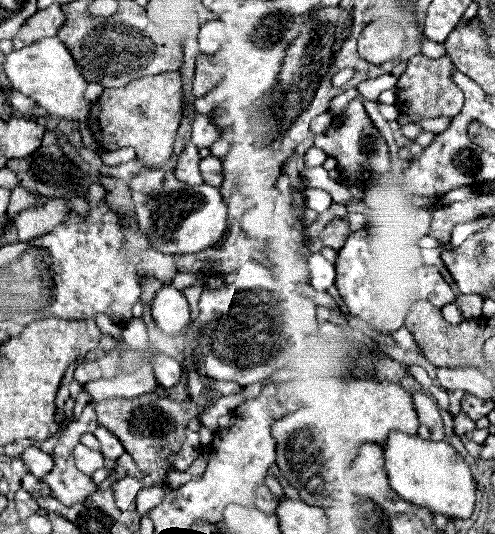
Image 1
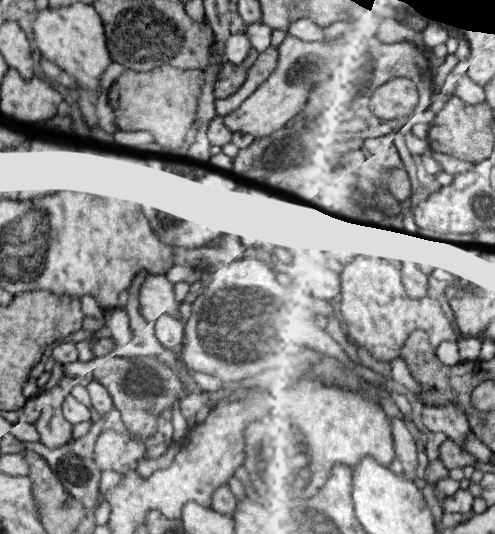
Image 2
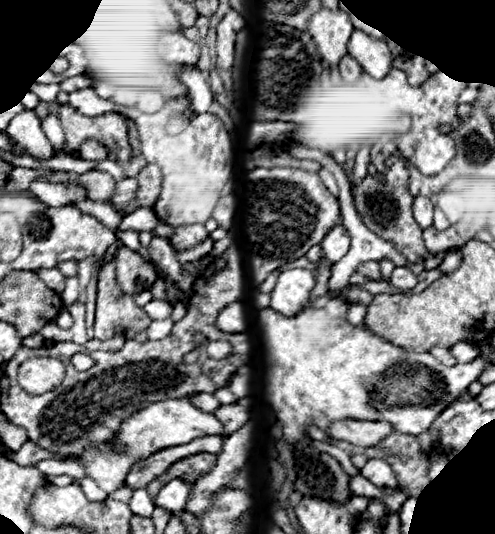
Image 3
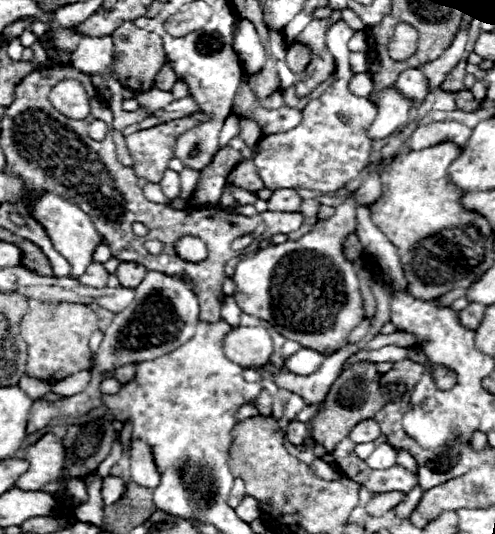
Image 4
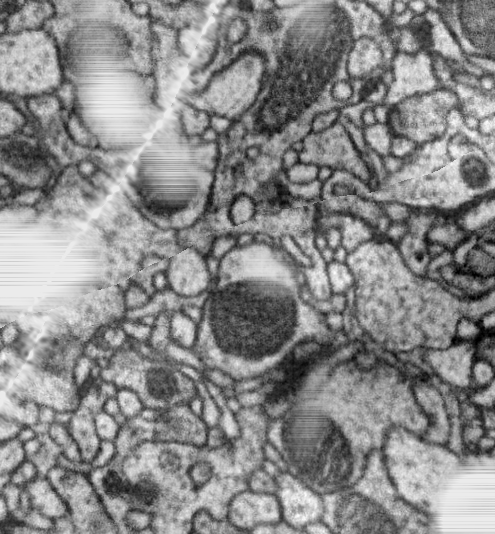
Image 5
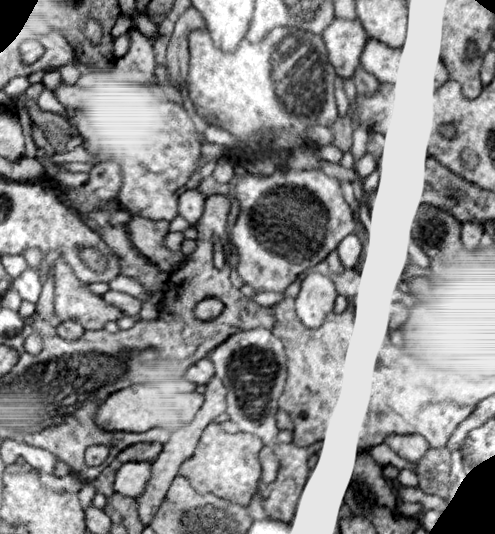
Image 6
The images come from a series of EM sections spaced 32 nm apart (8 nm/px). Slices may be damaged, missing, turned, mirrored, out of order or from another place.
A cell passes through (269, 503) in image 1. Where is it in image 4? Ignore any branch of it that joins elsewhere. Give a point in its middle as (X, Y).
(470, 317)

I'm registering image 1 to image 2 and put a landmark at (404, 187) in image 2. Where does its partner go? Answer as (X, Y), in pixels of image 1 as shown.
(383, 158)

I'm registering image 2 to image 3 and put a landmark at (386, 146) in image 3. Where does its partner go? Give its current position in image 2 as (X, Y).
(157, 440)

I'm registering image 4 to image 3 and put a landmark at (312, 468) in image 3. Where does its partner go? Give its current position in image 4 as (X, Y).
(93, 433)

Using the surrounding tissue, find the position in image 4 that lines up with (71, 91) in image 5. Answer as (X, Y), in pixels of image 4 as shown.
(31, 383)

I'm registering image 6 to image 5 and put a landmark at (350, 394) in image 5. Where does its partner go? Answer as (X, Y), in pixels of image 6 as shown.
(243, 100)

